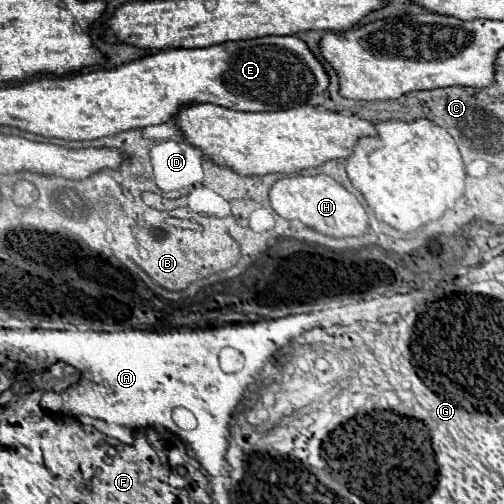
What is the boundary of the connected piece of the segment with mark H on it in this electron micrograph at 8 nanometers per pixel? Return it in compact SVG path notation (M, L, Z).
M326 174L280 178L270 190L270 202L278 216L286 220L298 220L330 238L364 236L368 232L368 214L364 206L354 198L354 194L350 194L342 184Z

